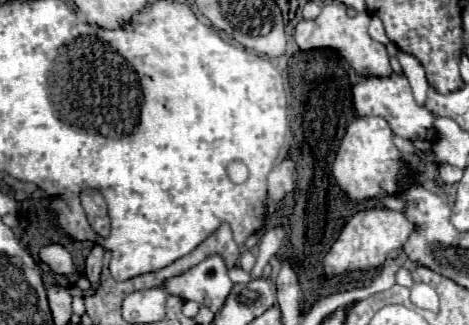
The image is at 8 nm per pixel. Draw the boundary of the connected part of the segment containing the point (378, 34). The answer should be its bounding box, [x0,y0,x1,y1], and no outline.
[369,16,391,44]

